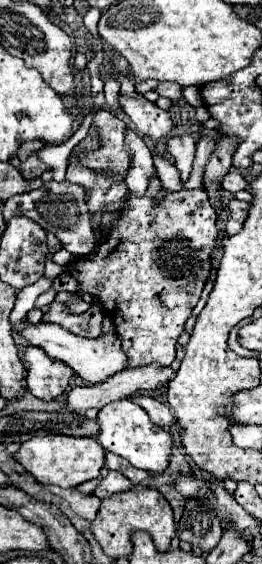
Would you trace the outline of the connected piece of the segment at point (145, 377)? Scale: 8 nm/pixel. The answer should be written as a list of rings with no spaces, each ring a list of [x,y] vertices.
[[[146,365],[138,369],[124,369],[98,385],[78,385],[66,395],[66,409],[72,413],[86,413],[88,409],[102,409],[104,405],[130,397],[138,391],[152,391],[174,377],[170,367]]]

